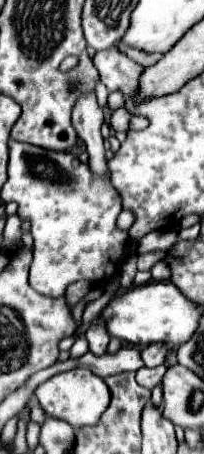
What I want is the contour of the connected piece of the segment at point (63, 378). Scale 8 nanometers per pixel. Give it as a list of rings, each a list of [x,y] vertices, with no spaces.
[[[79,367],[79,369],[73,369],[73,371],[53,375],[49,381],[45,381],[43,385],[39,385],[35,389],[35,397],[37,397],[39,405],[43,407],[45,415],[65,419],[71,427],[77,429],[81,425],[95,425],[99,421],[101,413],[109,405],[111,393],[109,393],[109,389],[107,389],[107,385],[101,377]]]

